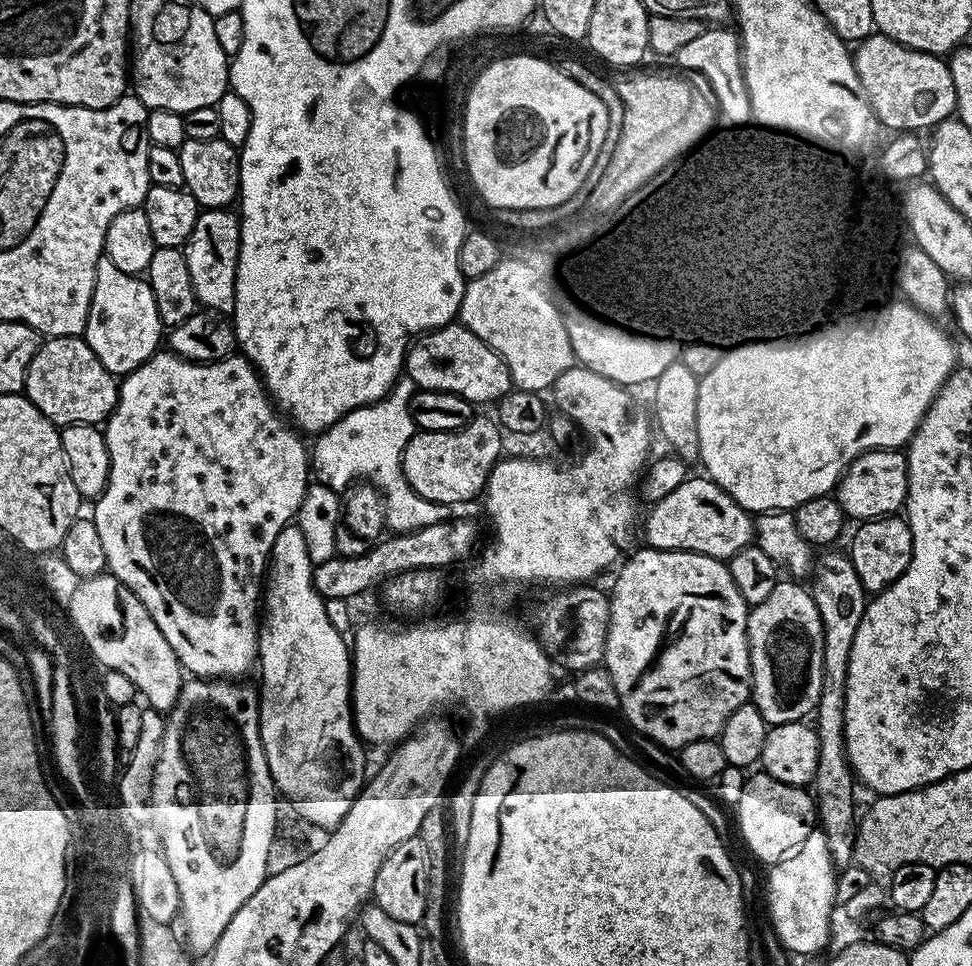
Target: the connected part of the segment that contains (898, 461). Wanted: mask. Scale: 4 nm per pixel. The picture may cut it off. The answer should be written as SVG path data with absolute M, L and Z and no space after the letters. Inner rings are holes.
M876 448L873 452L863 452L840 477L834 489L836 501L845 517L856 519L856 522L877 520L880 516L891 516L905 507L908 498L908 458L903 451L895 448Z

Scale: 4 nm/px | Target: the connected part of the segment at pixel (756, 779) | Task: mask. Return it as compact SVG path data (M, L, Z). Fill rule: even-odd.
M763 774L757 776L749 775L744 782L742 798L734 805L736 820L740 823L740 836L744 839L744 844L764 863L764 866L777 864L780 860L785 860L791 852L796 852L810 834L817 831L817 801L813 793L807 787L795 788L793 784L778 782L778 778L770 778Z

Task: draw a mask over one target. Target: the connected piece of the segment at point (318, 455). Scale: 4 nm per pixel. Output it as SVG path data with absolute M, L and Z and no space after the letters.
M406 374L401 375L392 391L377 404L367 404L348 412L337 424L315 437L316 445L310 448L310 468L315 479L343 493L344 489L357 483L376 485L384 494L387 527L393 533L413 532L445 519L445 505L435 504L418 495L408 487L402 470L402 454L406 442L418 431L408 407L412 396L418 391L416 384Z

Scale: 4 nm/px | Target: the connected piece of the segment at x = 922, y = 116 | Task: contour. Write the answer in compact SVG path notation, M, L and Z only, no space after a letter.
M873 34L855 45L852 65L876 119L885 129L893 128L893 133L932 130L956 111L954 78L950 78L947 59Z

